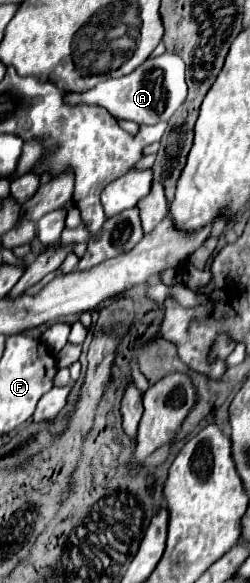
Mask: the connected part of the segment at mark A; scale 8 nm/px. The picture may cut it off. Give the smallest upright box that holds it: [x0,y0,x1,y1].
[64,53,188,125]

